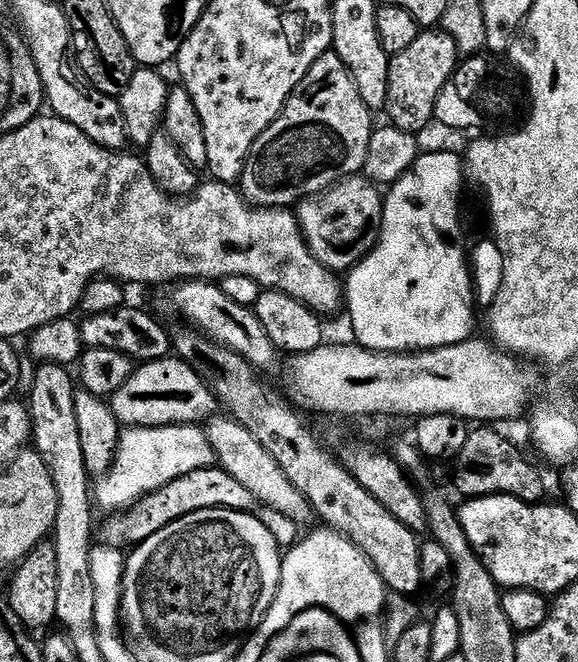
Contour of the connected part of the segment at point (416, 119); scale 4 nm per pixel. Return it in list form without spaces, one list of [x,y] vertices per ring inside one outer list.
[[[443,30],[421,31],[407,50],[391,57],[388,62],[390,94],[386,108],[392,119],[389,120],[391,127],[417,134],[431,123],[436,115],[438,94],[442,94],[442,86],[457,75],[461,60],[462,53],[456,49],[454,38],[447,36]]]

